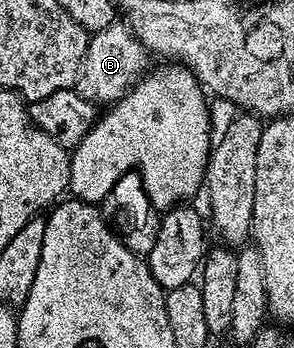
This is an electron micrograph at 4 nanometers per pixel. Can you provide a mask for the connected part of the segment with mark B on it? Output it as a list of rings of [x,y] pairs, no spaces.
[[[114,24],[96,31],[87,44],[87,56],[77,73],[76,89],[83,100],[94,104],[112,104],[123,97],[137,79],[146,73],[145,57],[147,51],[143,43],[125,24]]]

